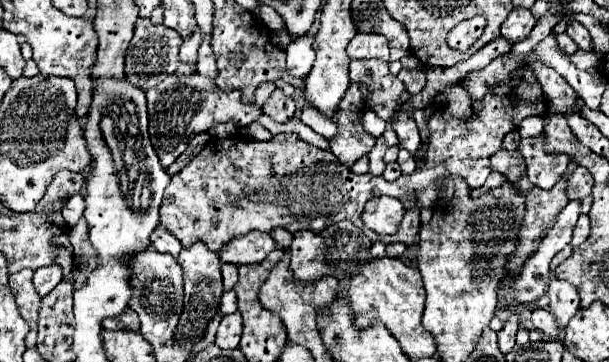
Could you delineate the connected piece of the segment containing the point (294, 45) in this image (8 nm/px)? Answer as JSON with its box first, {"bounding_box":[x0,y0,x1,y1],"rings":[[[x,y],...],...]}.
{"bounding_box":[286,33,314,77],"rings":[[[306,33],[306,37],[292,37],[292,43],[286,49],[286,71],[292,77],[306,77],[312,63],[314,63],[314,49],[312,49],[314,35]]]}

